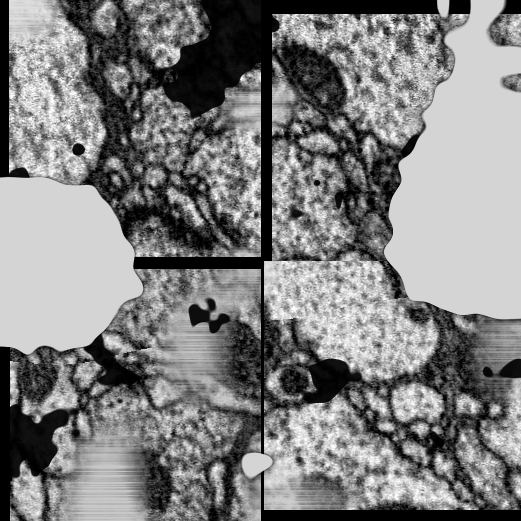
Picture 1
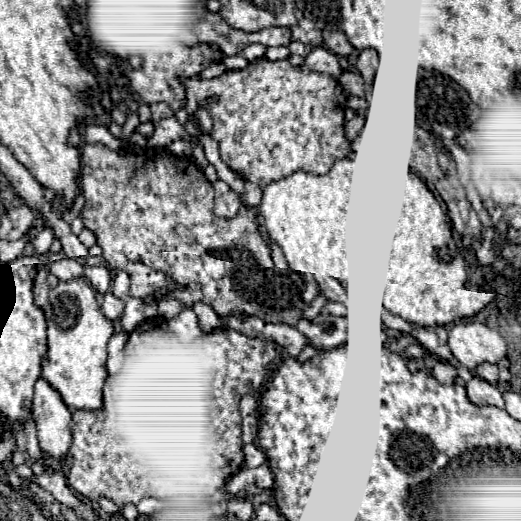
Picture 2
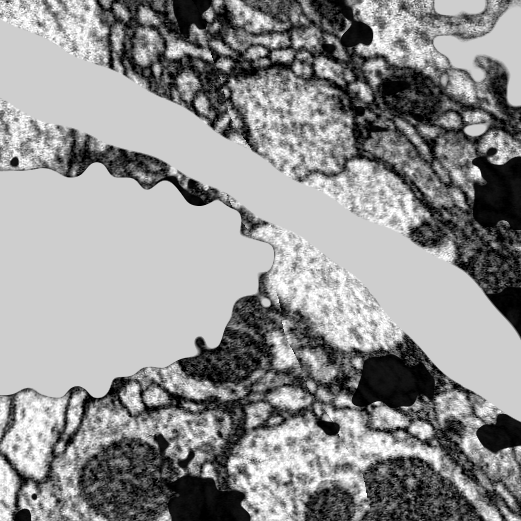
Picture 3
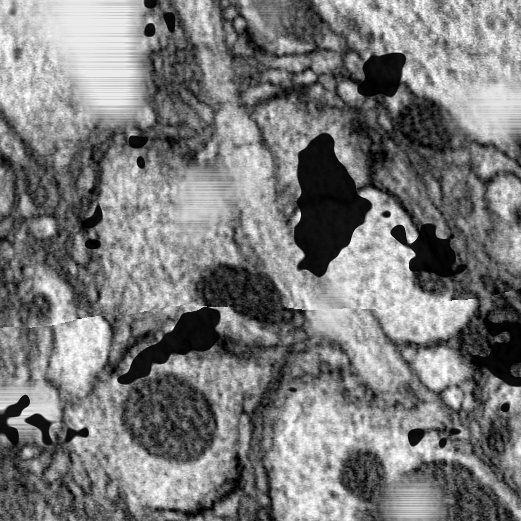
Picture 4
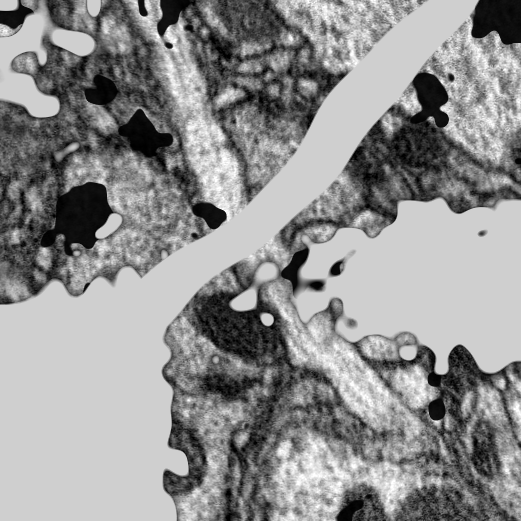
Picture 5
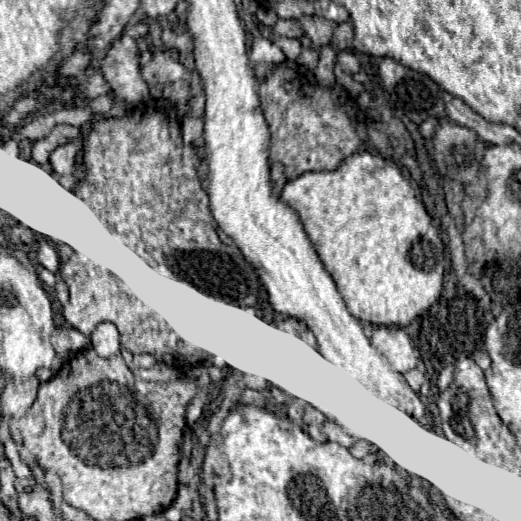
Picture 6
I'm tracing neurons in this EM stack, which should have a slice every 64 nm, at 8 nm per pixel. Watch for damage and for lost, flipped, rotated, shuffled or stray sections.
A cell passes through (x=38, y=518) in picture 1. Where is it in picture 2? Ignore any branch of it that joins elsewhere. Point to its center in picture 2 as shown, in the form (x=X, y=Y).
(x=53, y=418)

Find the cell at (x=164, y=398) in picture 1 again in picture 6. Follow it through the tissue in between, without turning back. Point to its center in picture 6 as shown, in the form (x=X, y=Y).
(x=106, y=341)

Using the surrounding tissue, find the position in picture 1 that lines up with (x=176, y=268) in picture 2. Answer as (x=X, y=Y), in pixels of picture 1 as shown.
(x=124, y=333)

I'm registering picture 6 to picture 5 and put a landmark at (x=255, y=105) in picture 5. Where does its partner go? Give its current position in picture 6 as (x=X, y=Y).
(x=290, y=69)

